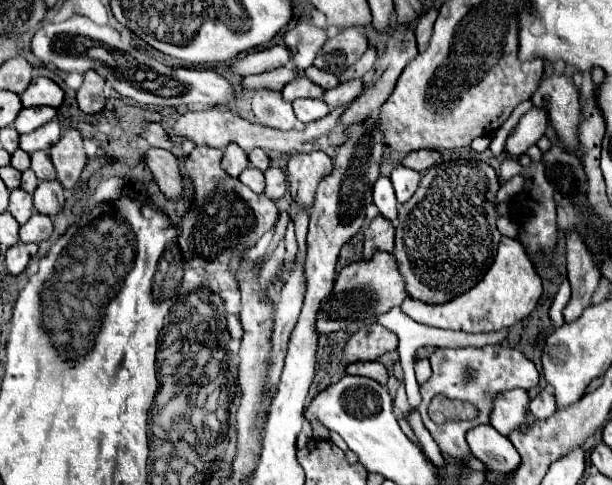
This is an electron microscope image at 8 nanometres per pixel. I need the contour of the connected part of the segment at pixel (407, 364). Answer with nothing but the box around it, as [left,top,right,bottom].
[377,308,507,410]

